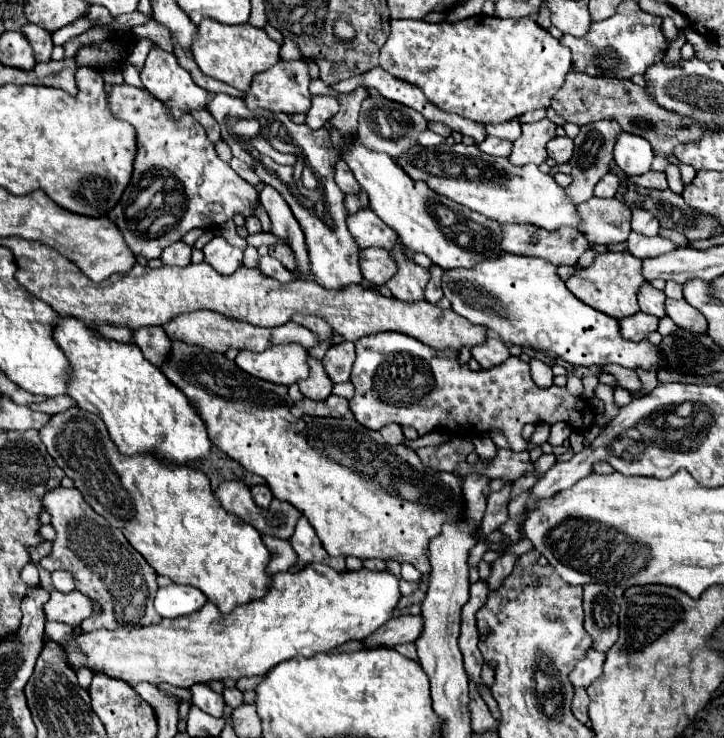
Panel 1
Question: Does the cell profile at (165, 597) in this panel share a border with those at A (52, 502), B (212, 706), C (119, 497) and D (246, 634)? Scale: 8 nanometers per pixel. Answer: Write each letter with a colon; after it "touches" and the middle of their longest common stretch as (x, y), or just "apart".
A: touches (153, 604)
B: apart
C: touches (193, 586)
D: touches (185, 614)

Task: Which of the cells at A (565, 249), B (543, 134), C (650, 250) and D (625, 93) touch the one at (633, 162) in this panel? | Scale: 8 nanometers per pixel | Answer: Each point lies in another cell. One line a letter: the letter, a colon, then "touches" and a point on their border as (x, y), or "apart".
A: apart
B: apart
C: apart
D: touches (646, 140)

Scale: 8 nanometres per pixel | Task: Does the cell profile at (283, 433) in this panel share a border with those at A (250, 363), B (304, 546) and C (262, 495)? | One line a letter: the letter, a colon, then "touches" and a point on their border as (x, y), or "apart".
A: touches (257, 376)
B: touches (320, 539)
C: touches (270, 490)

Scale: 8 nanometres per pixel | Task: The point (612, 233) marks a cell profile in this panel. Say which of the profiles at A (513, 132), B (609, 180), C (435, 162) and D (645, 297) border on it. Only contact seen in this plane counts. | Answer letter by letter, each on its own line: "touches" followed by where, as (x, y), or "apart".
A: apart
B: touches (603, 197)
C: touches (580, 217)
D: apart

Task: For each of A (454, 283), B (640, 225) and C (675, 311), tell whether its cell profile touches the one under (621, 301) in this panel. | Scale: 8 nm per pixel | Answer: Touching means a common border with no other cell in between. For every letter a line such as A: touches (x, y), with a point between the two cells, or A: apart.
A: touches (588, 304)
B: apart
C: apart

